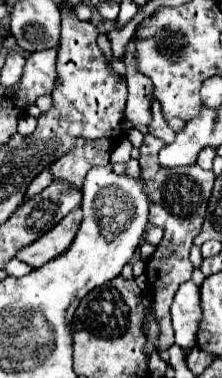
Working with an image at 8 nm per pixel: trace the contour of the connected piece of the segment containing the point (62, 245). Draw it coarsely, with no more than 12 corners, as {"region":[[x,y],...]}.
{"region":[[75,208],[17,258],[33,268],[69,250],[83,212]]}

